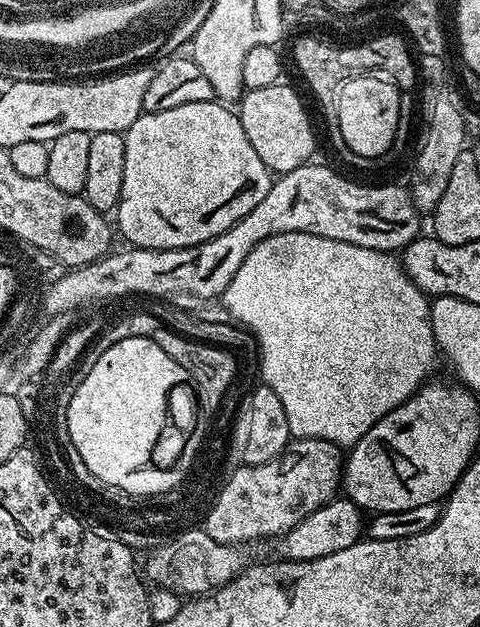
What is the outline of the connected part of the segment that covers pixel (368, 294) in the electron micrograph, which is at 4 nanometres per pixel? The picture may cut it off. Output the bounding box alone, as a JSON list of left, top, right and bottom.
[221,233,437,449]

